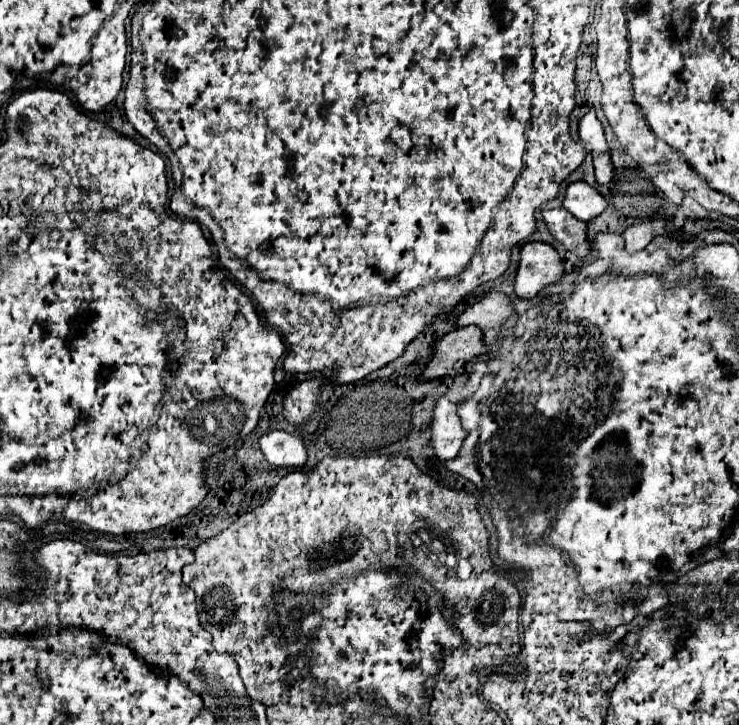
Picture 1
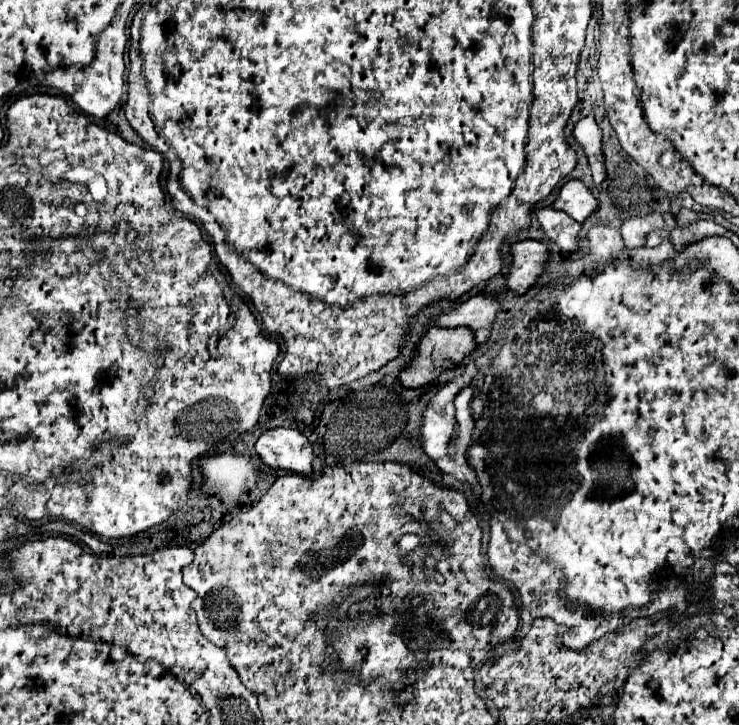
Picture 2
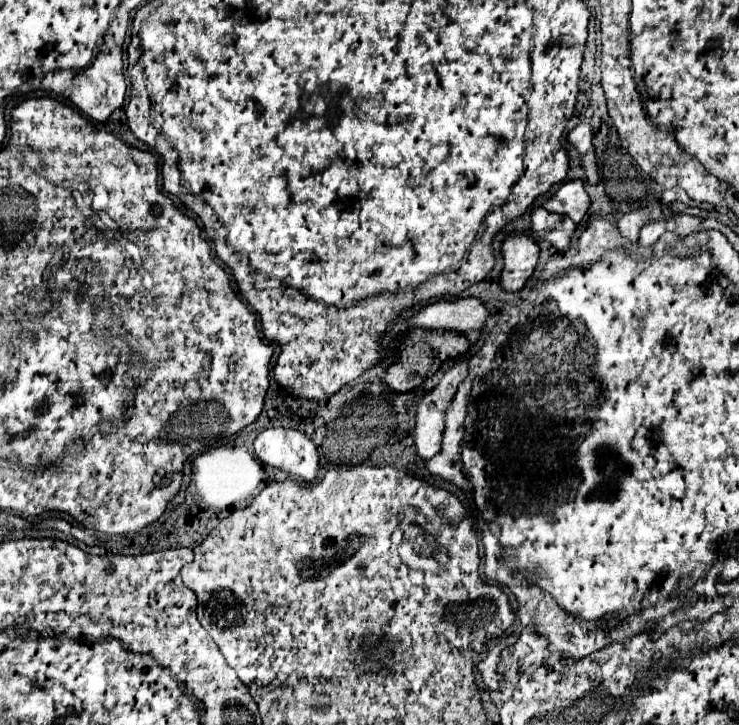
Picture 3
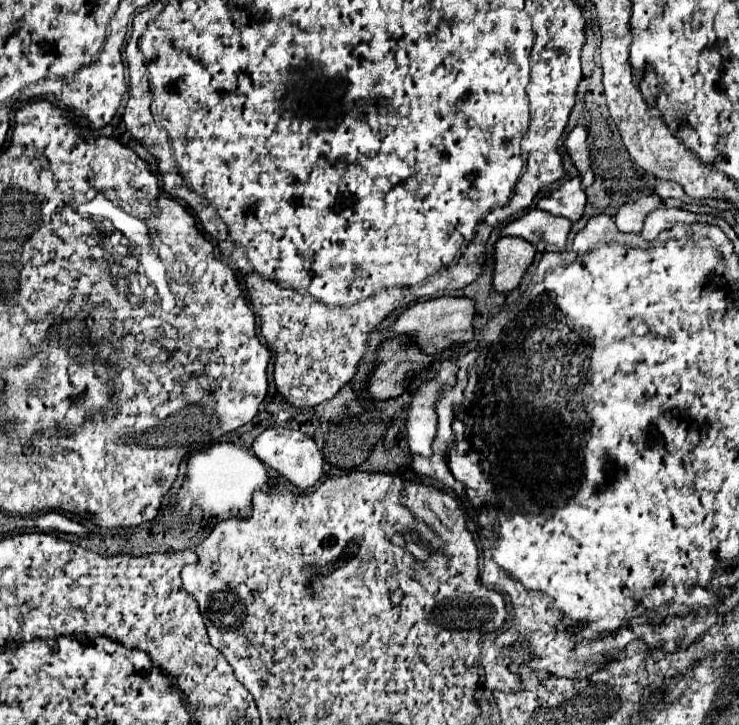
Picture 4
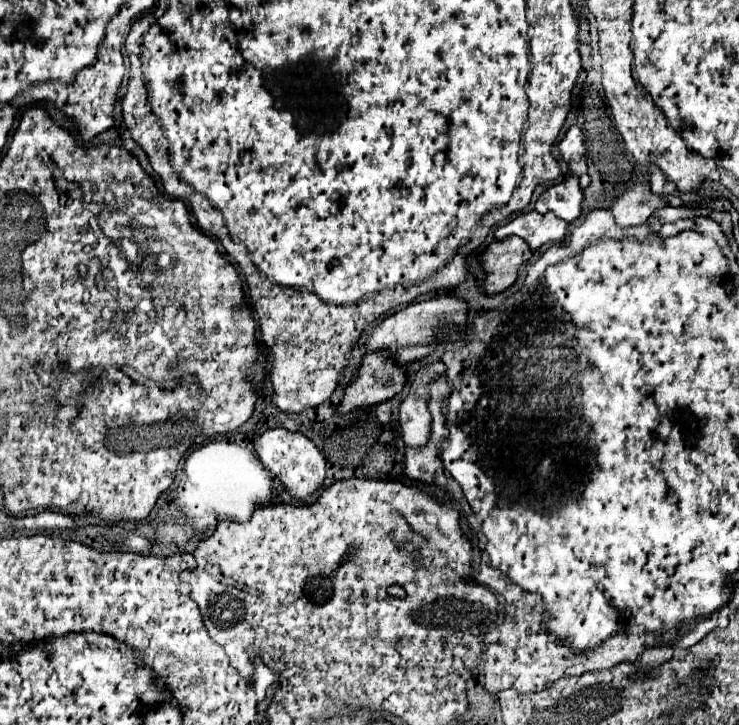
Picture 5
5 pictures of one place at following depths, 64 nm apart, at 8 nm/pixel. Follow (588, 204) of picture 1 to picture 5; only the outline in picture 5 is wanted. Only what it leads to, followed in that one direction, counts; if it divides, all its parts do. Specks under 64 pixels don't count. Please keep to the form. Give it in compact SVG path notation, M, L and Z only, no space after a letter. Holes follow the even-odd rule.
M568 176L564 182L546 188L536 200L536 210L540 214L554 212L566 222L574 222L582 212L582 190L578 186L578 176Z

